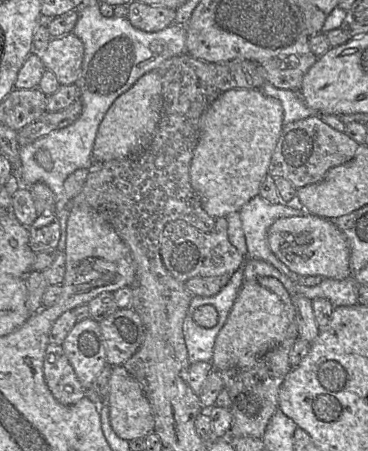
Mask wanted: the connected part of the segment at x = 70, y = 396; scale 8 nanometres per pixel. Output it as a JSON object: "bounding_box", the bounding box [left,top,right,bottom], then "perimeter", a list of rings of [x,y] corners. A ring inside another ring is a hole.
{"bounding_box":[43,344,87,405],"perimeter":[[[48,344],[43,361],[46,384],[63,405],[73,405],[87,394],[80,383],[61,345]]]}

